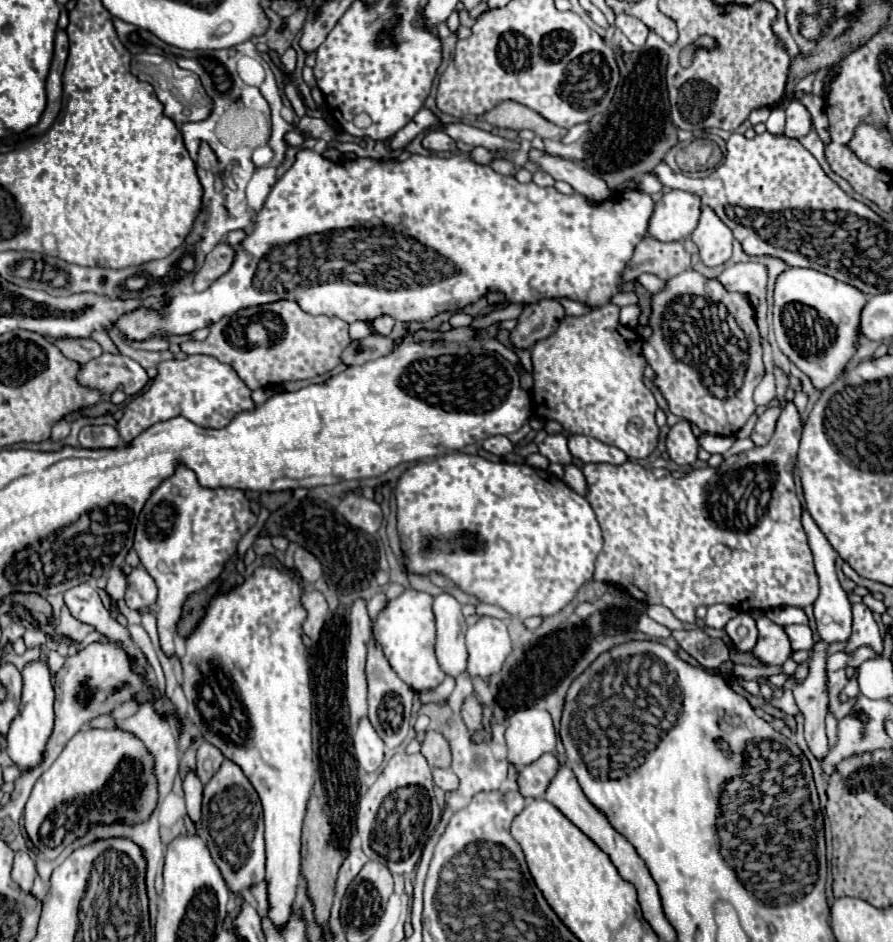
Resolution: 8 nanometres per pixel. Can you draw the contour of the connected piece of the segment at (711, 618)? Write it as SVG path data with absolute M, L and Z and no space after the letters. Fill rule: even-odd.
M715 604L715 606L709 606L707 610L707 616L705 616L705 624L711 626L711 628L725 628L725 624L735 616L737 612L727 606L727 604Z

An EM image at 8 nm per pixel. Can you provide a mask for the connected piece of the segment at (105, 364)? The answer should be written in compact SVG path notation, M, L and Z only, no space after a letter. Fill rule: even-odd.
M103 352L103 356L81 366L79 382L109 394L115 392L117 386L121 386L127 396L135 396L149 382L149 376L145 368L135 360L127 356Z

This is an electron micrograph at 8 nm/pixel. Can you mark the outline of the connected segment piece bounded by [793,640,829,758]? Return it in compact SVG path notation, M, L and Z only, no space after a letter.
M823 640L815 642L811 648L809 674L803 684L793 686L793 696L805 718L805 740L817 758L823 758L829 748L825 736L825 716L829 708L827 648L829 644L823 644Z

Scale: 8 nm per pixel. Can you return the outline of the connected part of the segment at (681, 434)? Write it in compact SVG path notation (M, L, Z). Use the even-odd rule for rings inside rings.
M677 422L667 436L667 452L671 460L679 466L691 466L697 460L697 450L699 444L691 432L689 422Z

